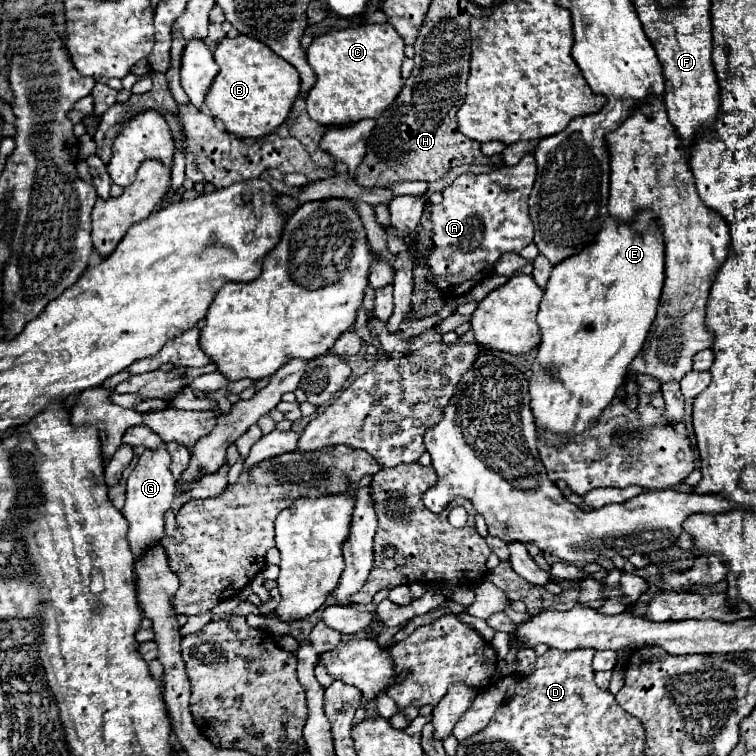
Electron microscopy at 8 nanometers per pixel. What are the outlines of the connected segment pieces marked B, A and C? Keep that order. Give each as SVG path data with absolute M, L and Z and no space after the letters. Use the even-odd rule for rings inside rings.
M244 34L224 38L214 50L214 60L220 72L206 96L206 106L214 118L224 122L230 134L238 138L260 138L286 122L300 94L300 76L292 64L276 56L266 44Z
M526 154L520 164L484 172L462 174L442 190L442 202L430 206L432 248L426 250L426 266L438 290L462 296L486 278L498 258L506 252L520 252L534 238L528 214L528 196L536 180L536 160Z
M362 24L340 30L330 30L314 38L314 42L308 48L308 62L312 70L316 72L318 80L306 96L306 112L312 120L324 124L324 126L344 126L354 124L364 118L378 118L398 96L402 90L402 76L400 66L404 62L404 42L400 40L398 32L385 24Z

